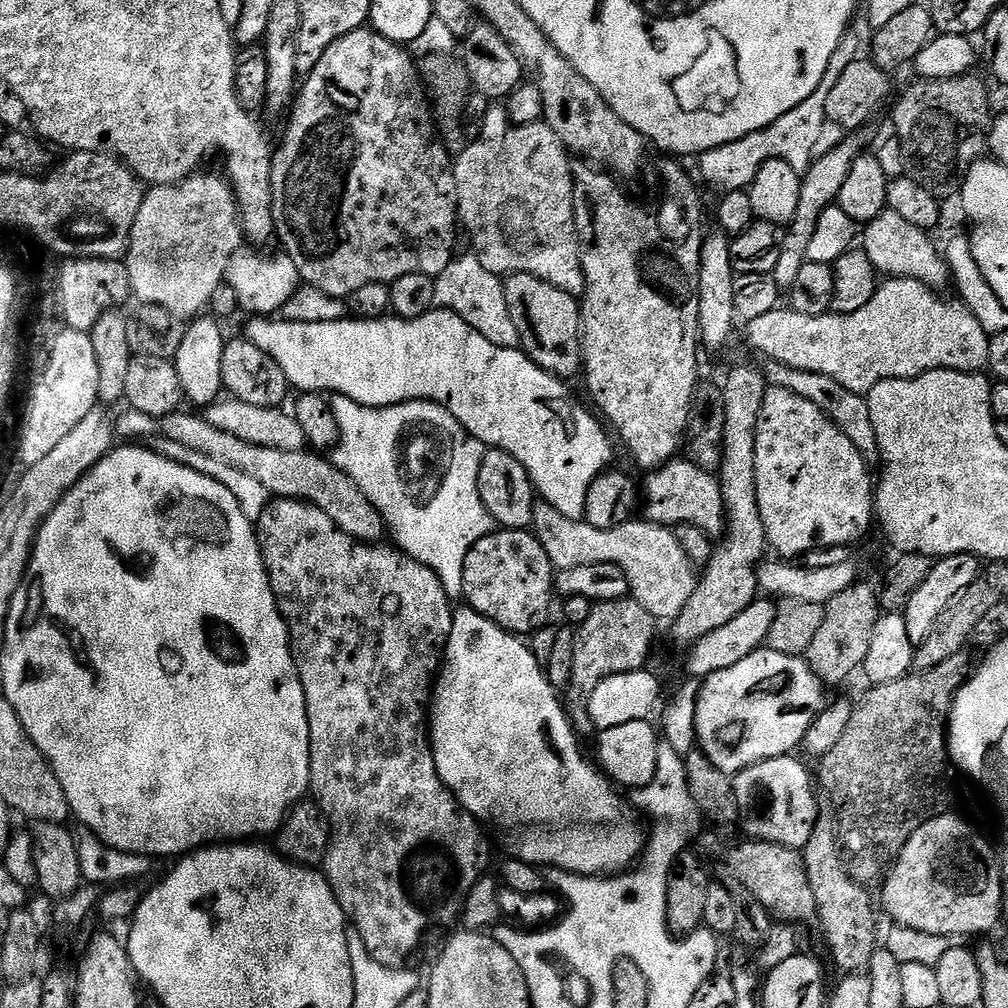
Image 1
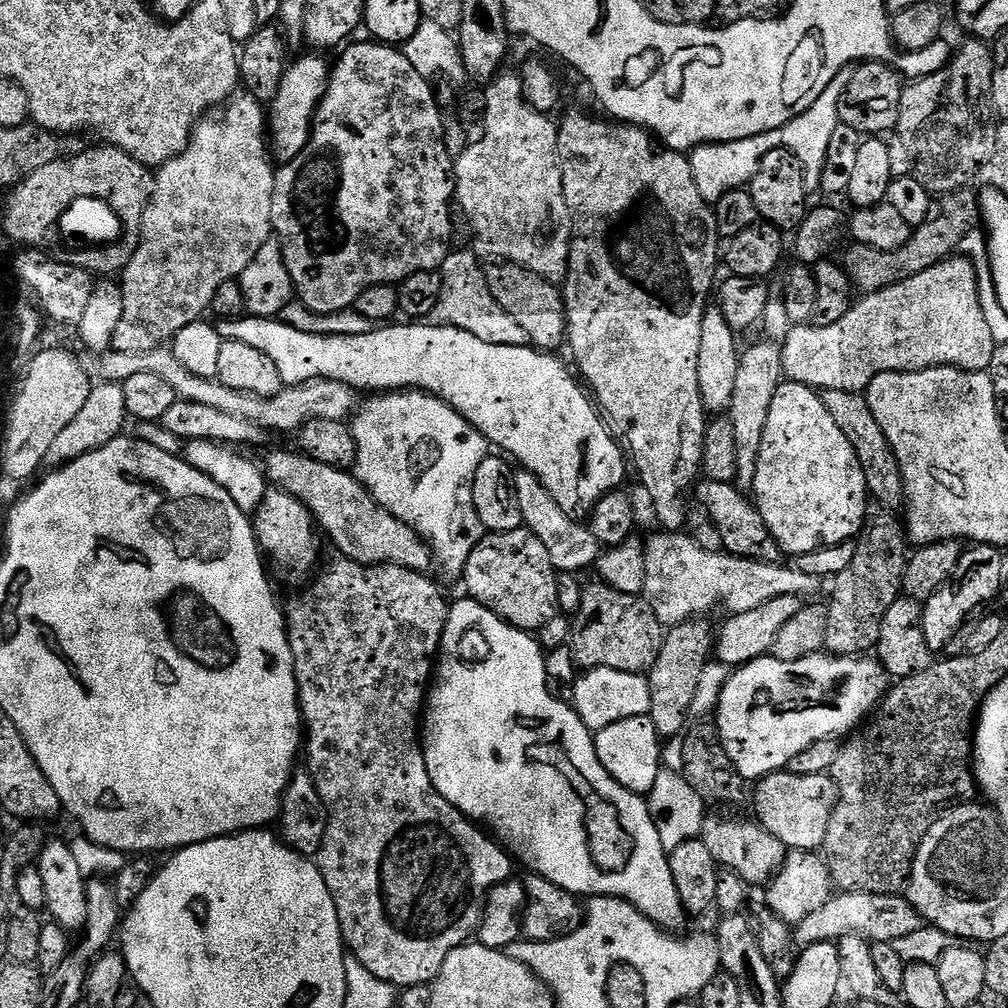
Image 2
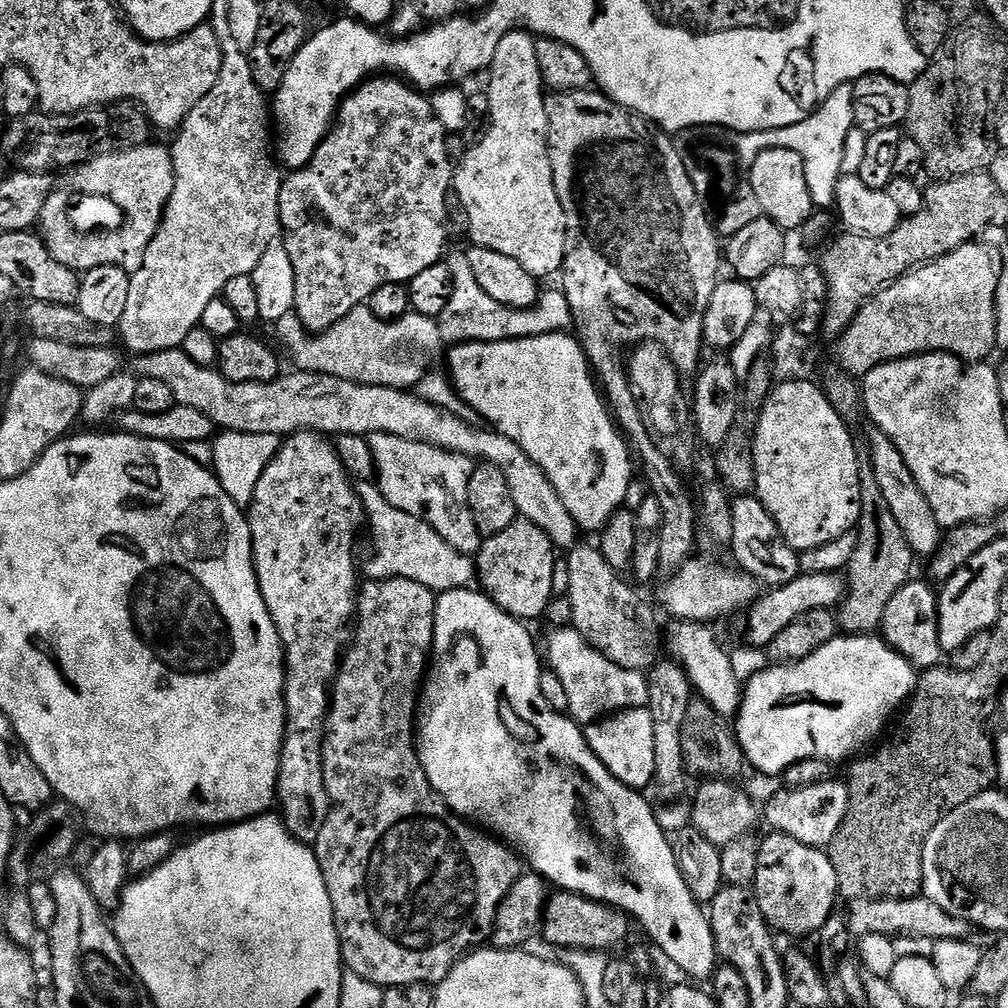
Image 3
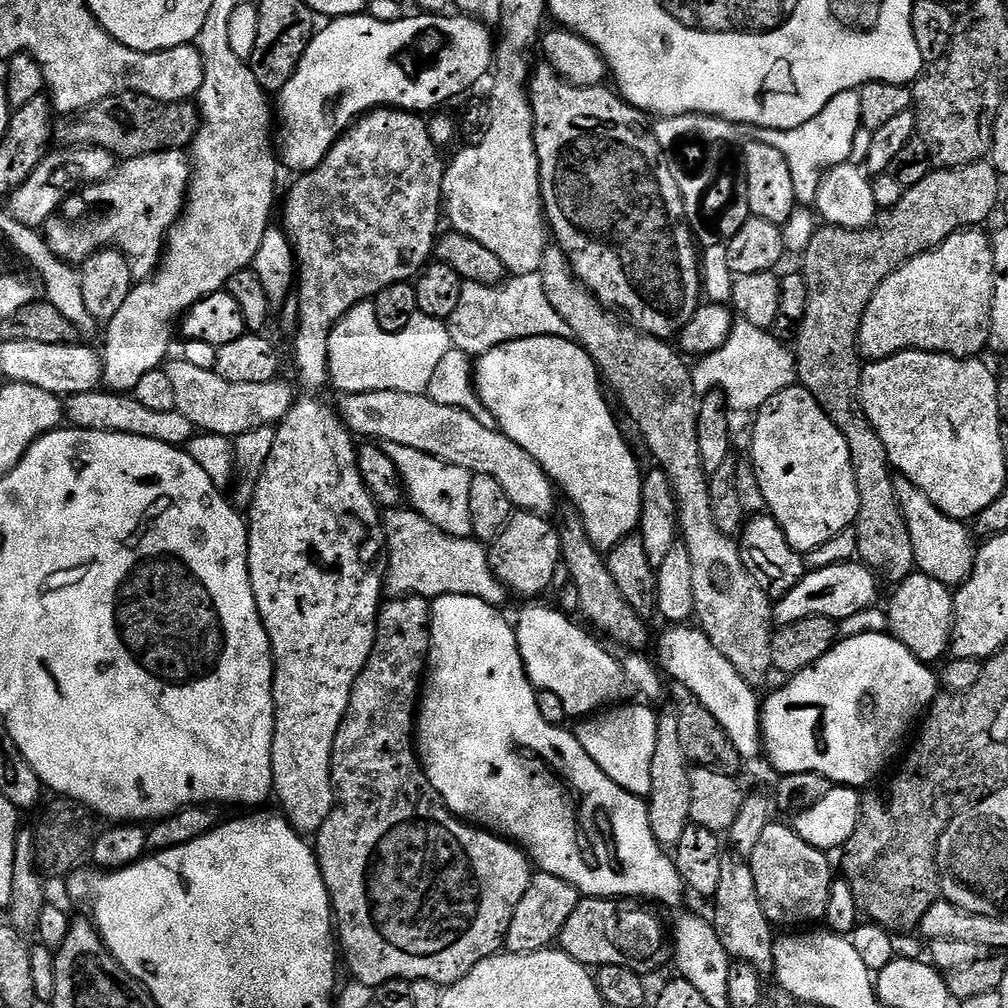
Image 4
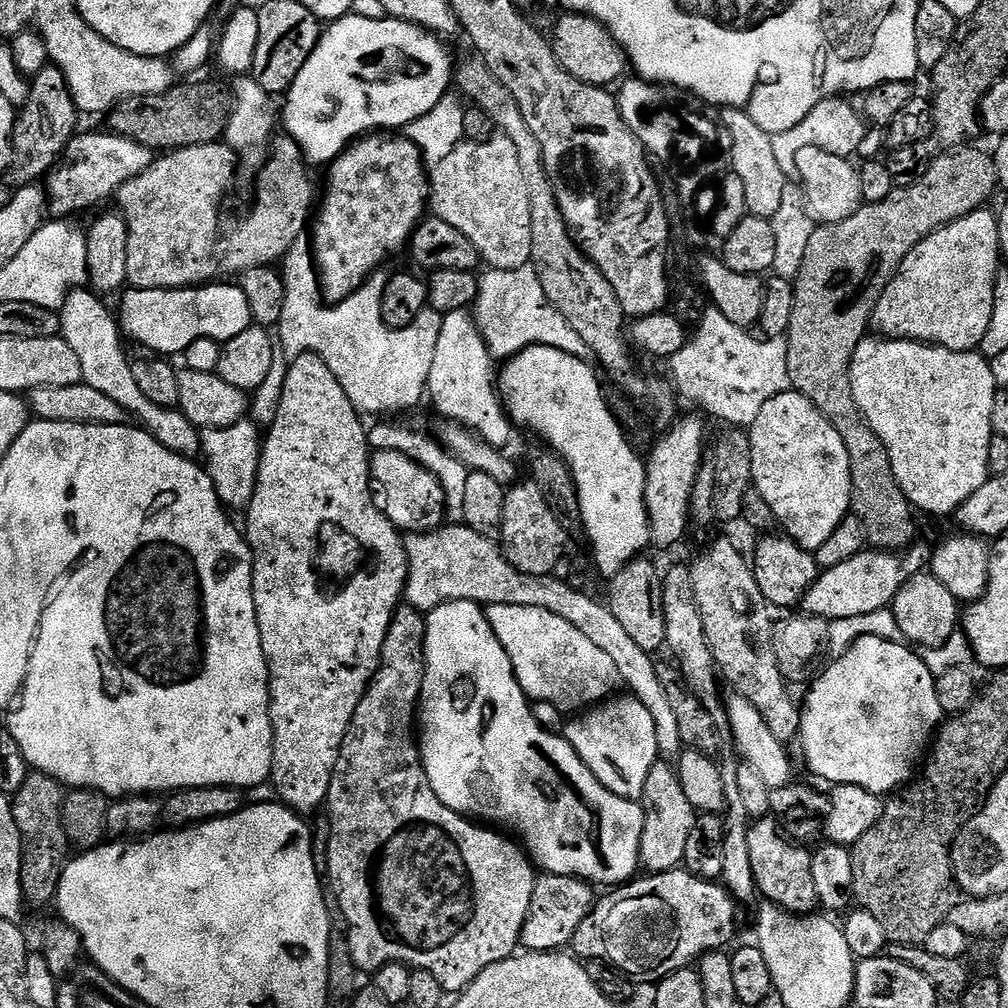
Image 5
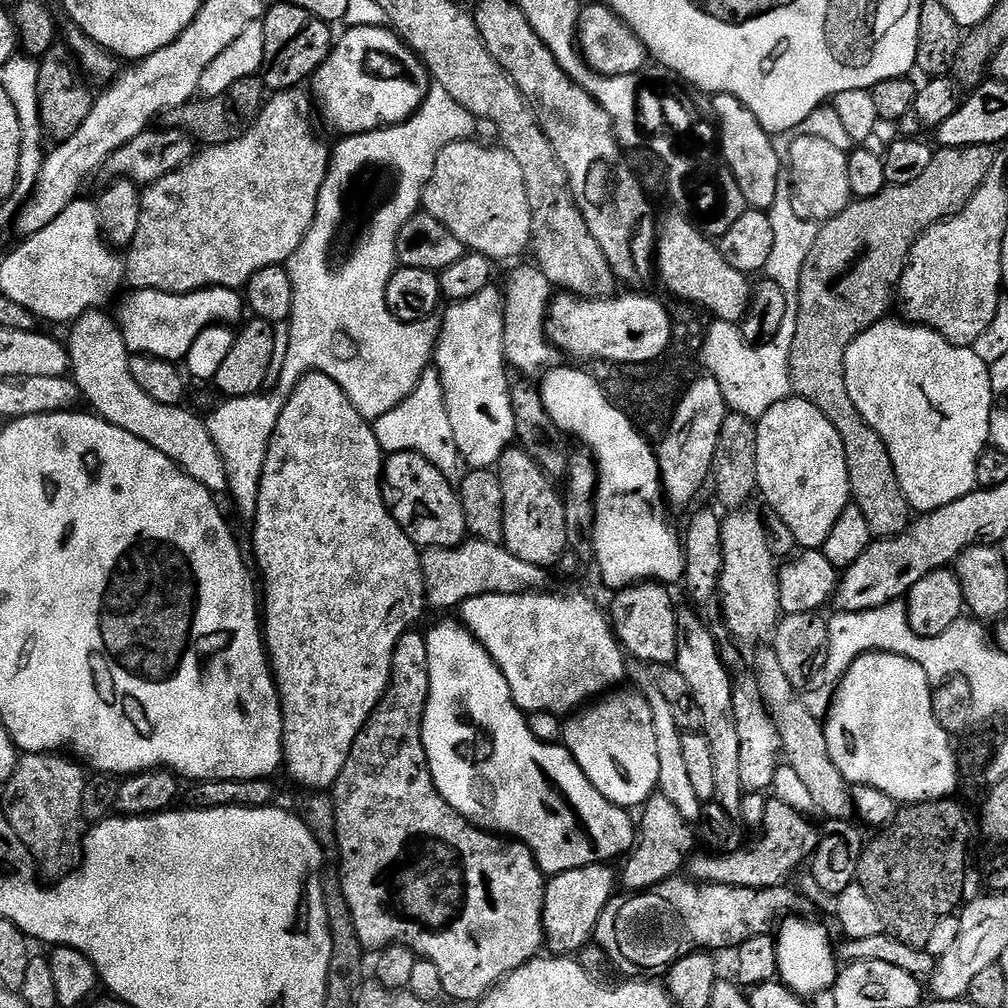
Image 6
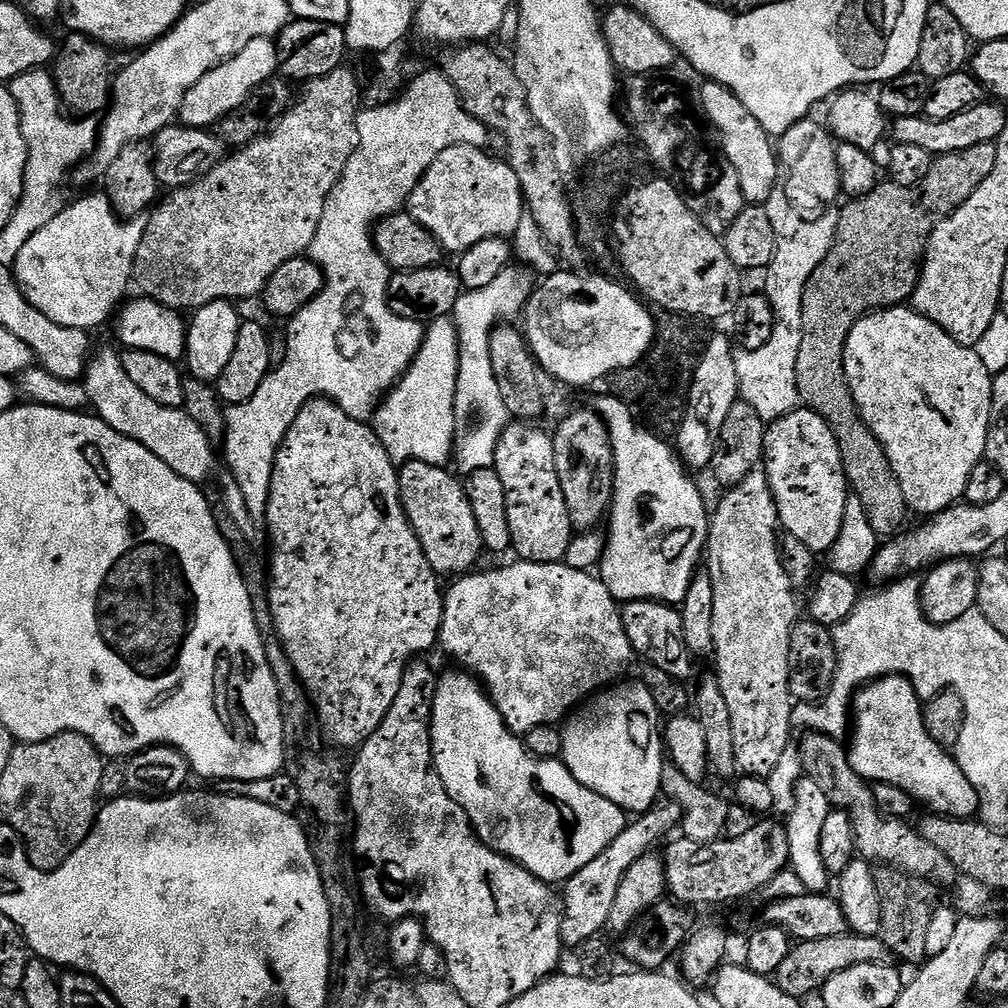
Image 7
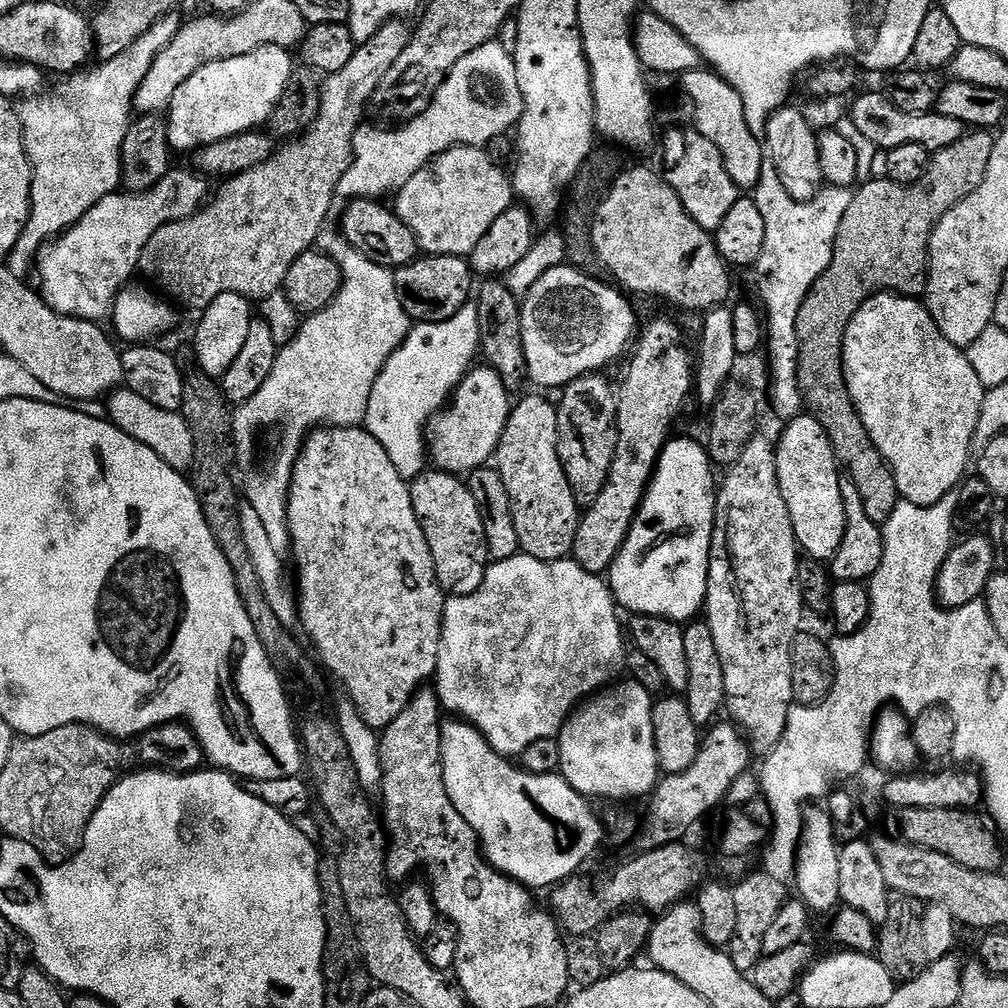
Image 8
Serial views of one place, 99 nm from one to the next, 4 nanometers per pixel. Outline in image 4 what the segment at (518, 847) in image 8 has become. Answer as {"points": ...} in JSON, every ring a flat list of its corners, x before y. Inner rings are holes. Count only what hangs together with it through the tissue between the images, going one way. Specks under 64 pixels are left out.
{"points":[[437,596,431,601,432,606,432,633,430,634,430,646,428,647,428,663,426,665,426,679,422,684,422,695,418,701,418,719,414,724,414,740,418,745,418,755,420,763,424,765,425,772,428,773,428,781,432,783,432,788,436,791,436,795,444,802,445,808,452,813,453,816,463,818,465,821,471,822,476,826,483,826,485,829,491,830,493,833,499,834,501,837,507,838,509,841,515,842,530,857,531,863,535,865,541,872,549,872,558,878,562,878,566,882,570,882,581,894,588,898,639,898,644,902,652,902,648,900,657,900,660,904,676,904,680,900,680,895,685,895,686,889,684,881,681,880,678,870,676,869,676,861,671,855,668,856,665,849,656,841,654,830,650,826,650,814,648,813,647,803,641,797,635,796,633,792,628,792,622,786,618,786,604,773,594,762,594,758,590,758,590,754,586,754,586,750,580,743,576,741,575,735,571,731,567,732,567,727,557,726,546,722,542,718,542,713,538,710,538,702,536,701,537,689,533,688,532,683,528,680,528,675,524,673,524,663,520,657,518,650,518,642,516,641,516,629,503,616,501,609,495,604,487,604,482,602,476,596]]}

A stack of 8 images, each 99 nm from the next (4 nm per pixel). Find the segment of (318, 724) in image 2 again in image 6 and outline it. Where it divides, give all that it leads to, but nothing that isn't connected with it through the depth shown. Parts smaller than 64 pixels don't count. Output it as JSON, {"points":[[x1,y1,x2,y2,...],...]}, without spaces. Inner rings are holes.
{"points":[[410,630,402,636,392,659,392,680,388,684,388,693,380,699,380,704,372,712,372,716,366,722,366,726,358,734,358,738,354,742,354,746,350,750,350,754,346,758,346,766,342,766,342,774,336,779,334,785,334,799,336,802,336,847,335,851,340,852,340,860,338,859,338,867,340,870,340,885,342,886,342,894,346,898,346,902,350,906,350,914,354,914,354,930,358,930,358,938,360,945,366,950,379,950,381,948,389,948,392,944,401,944,410,950,414,950,417,957,434,962,434,966,438,966,438,970,442,970,444,977,442,978,442,986,444,987,445,997,453,996,456,1000,473,1000,479,1002,500,983,504,977,509,976,511,972,517,972,523,964,530,963,531,960,537,959,541,955,542,949,545,947,544,942,544,886,546,883,545,873,540,871,540,866,536,859,532,857,532,853,519,842,505,842,503,839,497,838,492,834,485,834,476,825,468,823,468,820,460,812,448,805,446,798,442,798,442,794,434,786,434,778,430,774,430,766,426,758,426,750,422,742,422,722,424,721,424,707,428,701,430,694,430,654,428,653,428,642,423,631]]}

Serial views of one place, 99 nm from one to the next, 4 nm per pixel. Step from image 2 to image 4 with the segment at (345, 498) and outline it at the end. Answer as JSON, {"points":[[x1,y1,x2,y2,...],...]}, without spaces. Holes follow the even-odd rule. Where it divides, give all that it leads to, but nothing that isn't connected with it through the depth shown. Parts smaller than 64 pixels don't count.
{"points":[[397,506,389,508,382,516,382,540,388,543,388,576,383,577,384,589,392,598,401,596,476,596,482,602,504,606,510,599,510,593,492,569,489,549,481,541,467,536,451,536,426,518,422,518,411,507]]}

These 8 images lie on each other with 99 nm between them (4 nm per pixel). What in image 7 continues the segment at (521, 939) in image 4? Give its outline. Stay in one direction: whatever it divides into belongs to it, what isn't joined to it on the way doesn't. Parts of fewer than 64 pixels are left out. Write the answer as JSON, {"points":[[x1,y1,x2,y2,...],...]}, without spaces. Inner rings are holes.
{"points":[[660,802,650,811,639,813,594,862,586,862,582,870,575,872,562,888,562,915,560,917,560,942,565,949,579,949,590,938,601,935,608,927,610,909,614,907,614,897,618,894,618,886,622,886,622,878,626,878,626,870,638,862,647,852,653,851,659,840,667,841,668,832,677,831,681,823,682,813,678,805,671,802]]}

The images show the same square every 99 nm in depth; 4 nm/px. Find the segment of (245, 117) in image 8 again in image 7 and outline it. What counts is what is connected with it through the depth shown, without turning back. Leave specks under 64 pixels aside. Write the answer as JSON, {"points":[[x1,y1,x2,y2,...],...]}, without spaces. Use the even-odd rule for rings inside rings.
{"points":[[254,38,246,50,234,54,230,59,222,61,217,68,212,68,182,98,179,123,187,128,211,129,234,110,238,110,248,101,248,97,261,88,268,80,277,75,280,63,276,53,276,41,272,38]]}

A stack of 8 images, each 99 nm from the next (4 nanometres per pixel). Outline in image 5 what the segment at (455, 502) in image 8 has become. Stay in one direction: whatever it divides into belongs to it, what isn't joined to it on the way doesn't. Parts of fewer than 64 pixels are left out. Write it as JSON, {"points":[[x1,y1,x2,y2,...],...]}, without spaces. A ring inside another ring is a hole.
{"points":[[381,448,371,453,368,469,372,472,373,502,401,533,434,532,445,523,444,487,430,470,406,458,406,454,398,454,398,450]]}

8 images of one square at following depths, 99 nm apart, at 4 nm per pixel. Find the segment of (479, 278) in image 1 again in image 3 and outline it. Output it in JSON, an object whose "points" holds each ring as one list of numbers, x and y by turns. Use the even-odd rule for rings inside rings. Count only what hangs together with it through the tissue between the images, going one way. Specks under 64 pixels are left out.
{"points":[[463,251,447,257,446,263,454,290,450,294,450,303,438,317,440,338,445,345,453,344,499,344,502,340,525,340,531,336,546,336,550,332,567,333,573,327,572,311,566,302,563,291,545,291,542,302,531,308,509,308,502,302,494,302,482,286,478,286,478,278,474,278,474,270,470,270,470,262]]}

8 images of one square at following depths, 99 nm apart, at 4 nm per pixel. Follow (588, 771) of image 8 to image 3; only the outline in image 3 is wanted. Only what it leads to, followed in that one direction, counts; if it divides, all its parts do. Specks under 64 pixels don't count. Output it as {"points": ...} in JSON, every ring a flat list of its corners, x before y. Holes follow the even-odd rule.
{"points":[[647,707,628,708,625,712,613,712,603,720,597,720,583,729,590,750,627,788,644,790,653,783,654,770,654,718]]}

